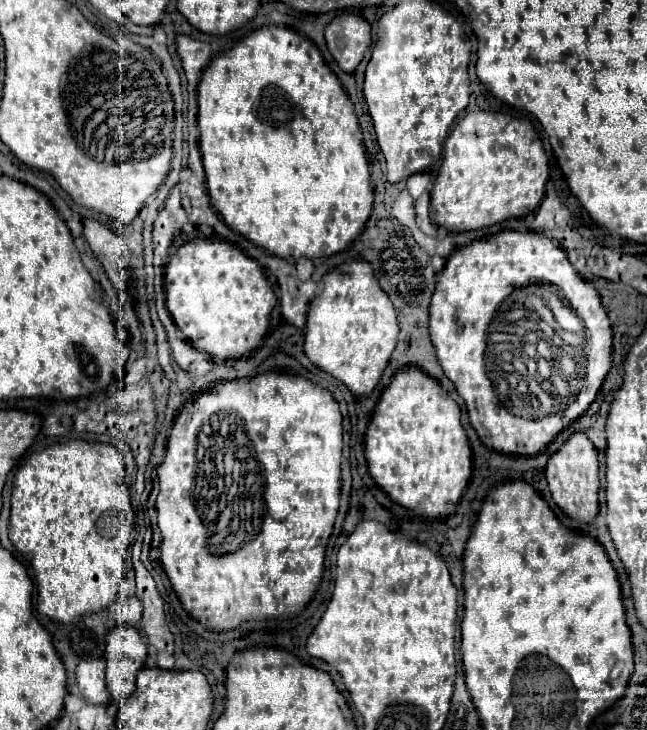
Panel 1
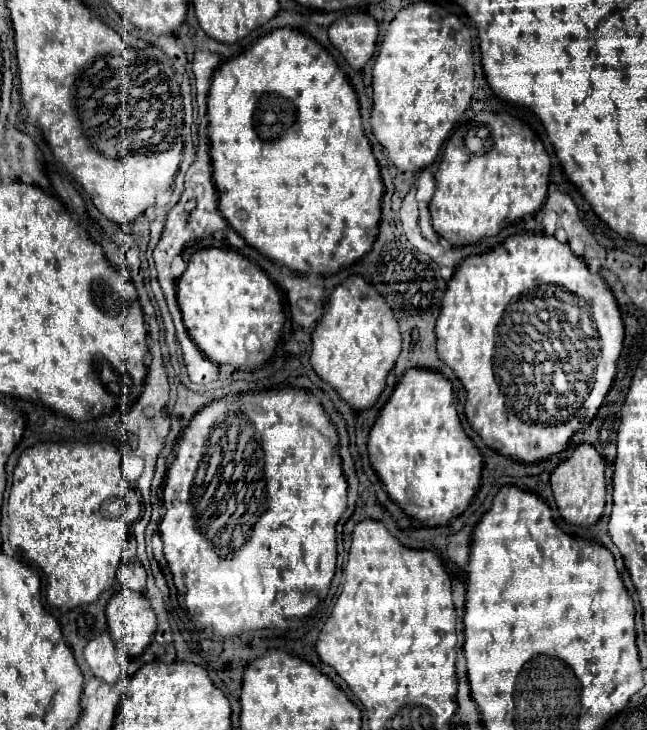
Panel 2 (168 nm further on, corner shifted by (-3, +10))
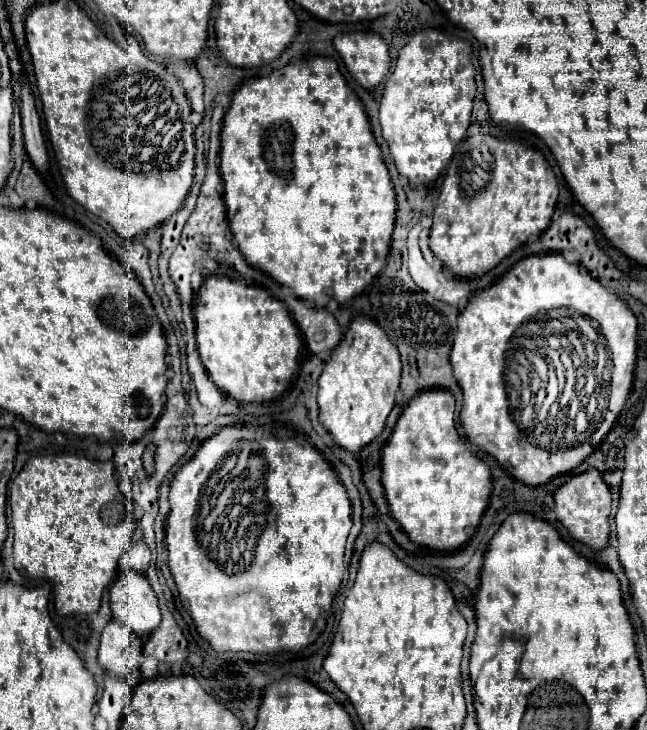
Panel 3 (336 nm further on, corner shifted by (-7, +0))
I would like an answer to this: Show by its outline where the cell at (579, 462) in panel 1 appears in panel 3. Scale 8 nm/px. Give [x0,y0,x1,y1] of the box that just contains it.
[554,468,612,550]

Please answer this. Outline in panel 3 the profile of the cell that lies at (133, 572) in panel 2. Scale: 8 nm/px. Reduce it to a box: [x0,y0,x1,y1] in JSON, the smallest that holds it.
[118,540,150,572]

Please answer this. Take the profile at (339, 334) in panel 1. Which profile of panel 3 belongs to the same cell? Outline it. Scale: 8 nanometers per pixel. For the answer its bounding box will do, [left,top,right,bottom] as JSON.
[318,318,400,456]

